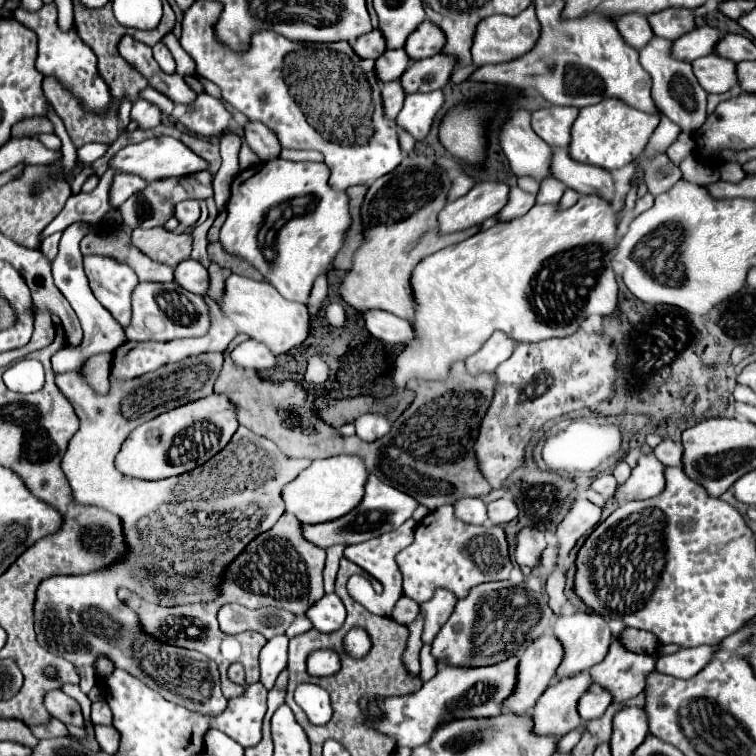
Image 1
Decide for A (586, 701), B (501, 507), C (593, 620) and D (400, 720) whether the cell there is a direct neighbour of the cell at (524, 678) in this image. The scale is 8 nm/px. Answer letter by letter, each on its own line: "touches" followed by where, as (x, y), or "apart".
A: apart
B: apart
C: touches (562, 654)
D: touches (513, 686)

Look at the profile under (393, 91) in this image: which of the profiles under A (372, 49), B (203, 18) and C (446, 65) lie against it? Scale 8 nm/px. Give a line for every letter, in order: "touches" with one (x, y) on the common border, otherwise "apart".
A: apart
B: touches (381, 105)
C: touches (401, 87)

